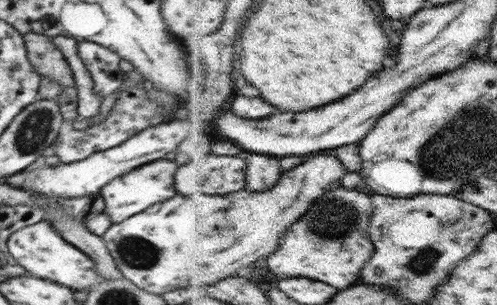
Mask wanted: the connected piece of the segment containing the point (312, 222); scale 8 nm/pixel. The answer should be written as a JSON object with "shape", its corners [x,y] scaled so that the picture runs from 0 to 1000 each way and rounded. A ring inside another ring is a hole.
{"shape":[[[676,610],[632,659],[624,695],[579,754],[563,820],[539,849],[563,921],[579,908],[628,908],[680,948],[700,948],[728,915],[728,882],[759,830],[746,774],[755,672],[751,643],[716,616]]]}

